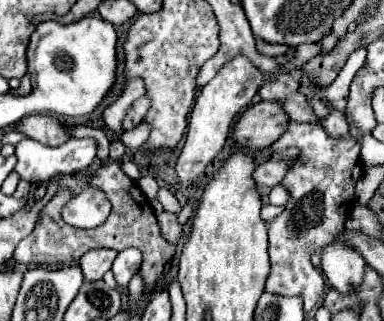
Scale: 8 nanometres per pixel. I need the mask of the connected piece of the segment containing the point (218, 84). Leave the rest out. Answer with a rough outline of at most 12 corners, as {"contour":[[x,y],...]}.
{"contour":[[236,56],[200,90],[180,180],[194,180],[222,150],[234,116],[264,76]]}

